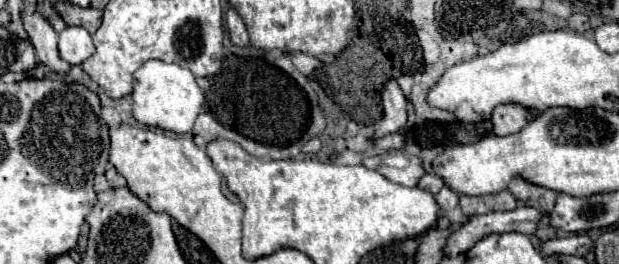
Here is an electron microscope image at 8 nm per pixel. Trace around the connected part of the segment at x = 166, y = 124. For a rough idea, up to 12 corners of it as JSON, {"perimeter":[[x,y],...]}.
{"perimeter":[[157,59],[135,71],[135,119],[189,133],[205,87]]}

